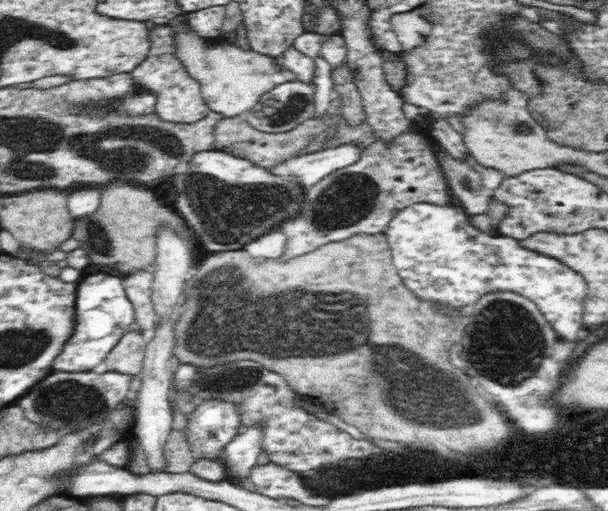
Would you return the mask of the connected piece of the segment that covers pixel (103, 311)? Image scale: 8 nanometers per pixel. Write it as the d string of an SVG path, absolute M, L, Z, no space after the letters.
M95 272L77 282L77 314L73 324L73 334L65 342L63 350L53 362L53 372L91 372L99 362L105 362L109 352L119 344L119 340L135 326L135 306L127 298L125 284L119 276L107 272Z

